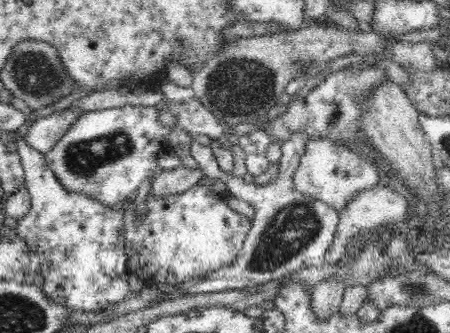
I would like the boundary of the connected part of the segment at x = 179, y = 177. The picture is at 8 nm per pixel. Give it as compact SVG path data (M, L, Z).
M184 165L172 170L161 171L152 179L152 186L148 193L152 197L165 197L173 193L185 193L190 187L197 185L205 175L199 166L197 169L189 169Z

